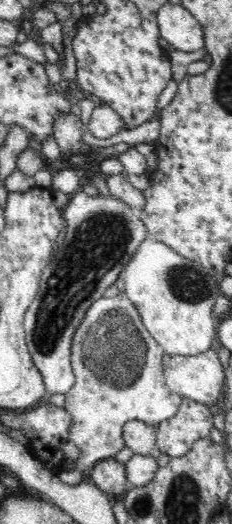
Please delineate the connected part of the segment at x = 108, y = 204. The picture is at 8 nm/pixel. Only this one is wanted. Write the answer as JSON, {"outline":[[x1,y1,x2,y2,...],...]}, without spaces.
{"outline":[[78,190,70,195,69,203,61,214,64,218,64,231,56,242,52,261,48,266,43,267,39,290,27,308,23,320,26,345,36,369,43,377,47,397,55,394,66,395,73,388,75,375,71,366,71,345,78,325,90,305,100,298,105,298,106,289,118,280,118,276,128,261,132,260,140,243,150,236,145,224,136,215,136,210,113,195,111,197,102,194,90,196,83,190]]}

